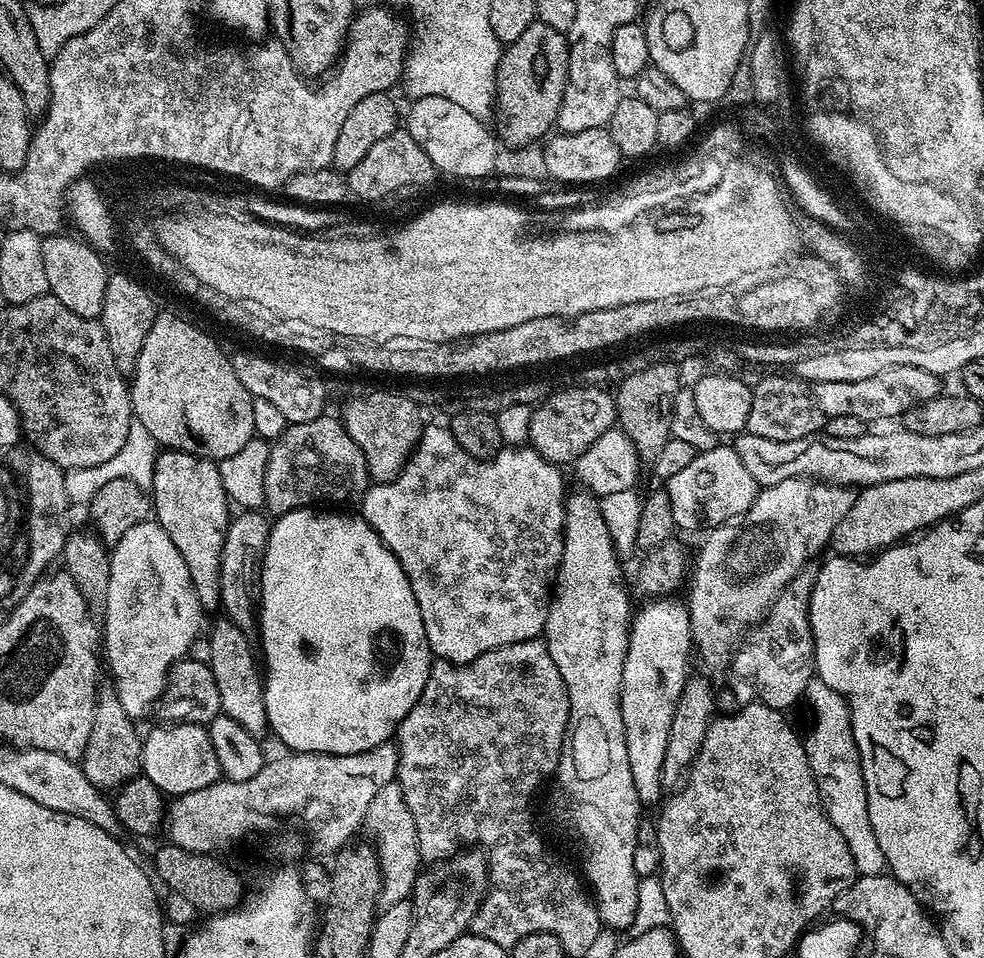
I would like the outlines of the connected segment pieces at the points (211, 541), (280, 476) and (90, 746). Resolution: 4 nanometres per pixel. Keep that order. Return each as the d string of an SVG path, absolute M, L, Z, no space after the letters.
M161 451L156 457L150 499L156 523L162 526L162 530L166 530L166 534L170 534L170 542L178 546L178 554L182 554L182 562L186 562L186 570L190 570L201 609L219 609L222 604L222 546L230 519L230 501L222 486L219 463L189 452Z
M325 414L310 422L288 424L284 433L271 441L264 475L264 508L273 517L284 516L296 508L324 506L327 505L324 504L327 500L333 500L336 504L343 500L359 501L369 487L366 458L358 448L358 442L354 442L354 438L350 438L350 434L344 429L343 419L336 417L335 420L331 414Z
M101 683L96 694L94 726L90 730L90 738L86 742L82 767L86 778L90 778L90 782L94 782L96 788L115 790L126 781L141 775L142 736L141 733L136 733L137 725L132 717L126 714L126 710L122 710L122 702L118 700L115 683L107 683Z

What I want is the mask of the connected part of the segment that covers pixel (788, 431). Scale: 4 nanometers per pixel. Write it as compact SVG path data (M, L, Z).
M890 366L890 370L882 370L863 382L810 382L794 374L764 376L757 384L751 385L752 397L746 431L758 438L770 438L774 442L794 442L798 438L823 433L826 422L830 422L830 418L838 418L838 414L854 414L854 418L862 418L866 422L892 420L895 416L897 419L903 417L906 410L917 408L922 402L941 395L940 384L941 377L926 370L918 370L918 366Z

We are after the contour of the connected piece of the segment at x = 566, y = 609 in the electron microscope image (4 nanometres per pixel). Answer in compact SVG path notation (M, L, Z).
M583 490L569 491L564 501L564 549L560 559L560 567L556 570L554 591L550 597L548 606L548 617L544 623L543 639L548 642L550 658L554 658L554 666L558 666L558 674L562 674L562 682L568 691L568 734L564 741L564 748L560 752L560 764L554 773L556 780L556 824L562 831L568 832L570 839L576 843L576 852L580 855L579 871L595 899L597 910L600 912L600 920L604 926L613 930L631 929L636 911L638 910L638 890L641 877L634 870L634 846L638 838L638 826L642 819L642 805L638 798L638 790L634 790L634 777L630 775L630 758L626 758L626 734L622 722L622 710L620 709L620 683L622 682L622 670L628 653L628 633L632 617L634 615L634 604L628 601L630 588L624 585L624 572L620 569L622 563L618 555L610 530L606 530L606 518L602 518L602 510L597 497L591 492Z

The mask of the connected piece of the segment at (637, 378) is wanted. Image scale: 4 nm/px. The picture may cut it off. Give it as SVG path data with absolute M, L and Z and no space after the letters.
M672 362L654 363L646 366L644 370L630 374L620 381L615 389L618 427L632 439L641 461L654 461L668 440L672 439L670 422L674 410L674 398L682 387L680 372L675 367L677 365Z

